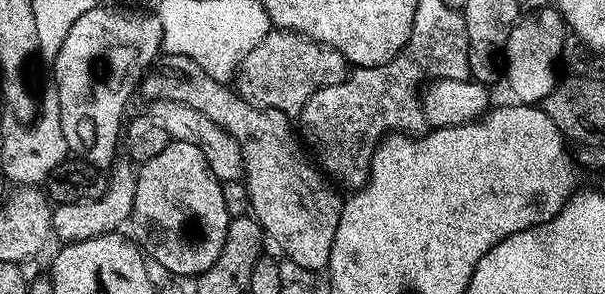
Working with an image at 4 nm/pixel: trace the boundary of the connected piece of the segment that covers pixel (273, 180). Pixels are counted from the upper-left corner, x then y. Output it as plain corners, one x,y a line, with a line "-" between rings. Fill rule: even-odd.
163,55
157,61
156,68
162,72
150,70
143,75
140,92
146,95
145,99
147,101
183,100
188,106
200,110
200,114
208,114
208,118
212,118
216,126
232,134
232,138
236,138
242,151
244,183
250,199
250,212
262,227
263,233
269,239
271,236
286,251
283,252
285,259
296,262
296,266
304,266
304,270
315,274
321,273
321,268
322,271
329,269
332,242
336,238
336,226
340,226
344,200
334,193
335,185
312,163
291,117
285,116
280,110
257,108
254,104
248,103
233,87
209,76
187,56

